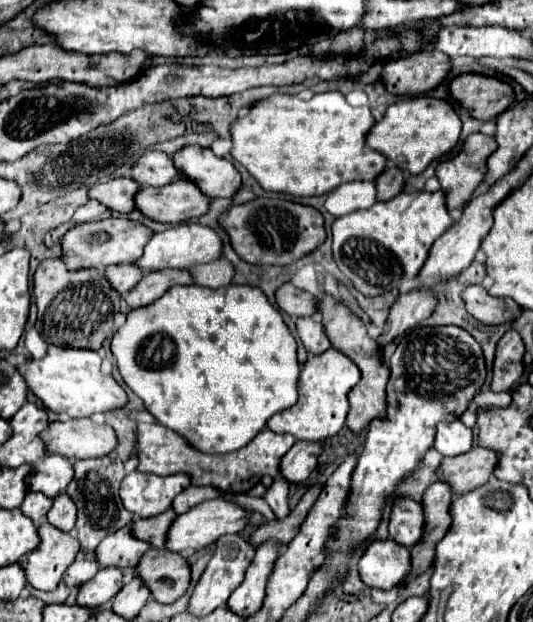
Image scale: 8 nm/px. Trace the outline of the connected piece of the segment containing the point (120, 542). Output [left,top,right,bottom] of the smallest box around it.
[97,526,149,570]

